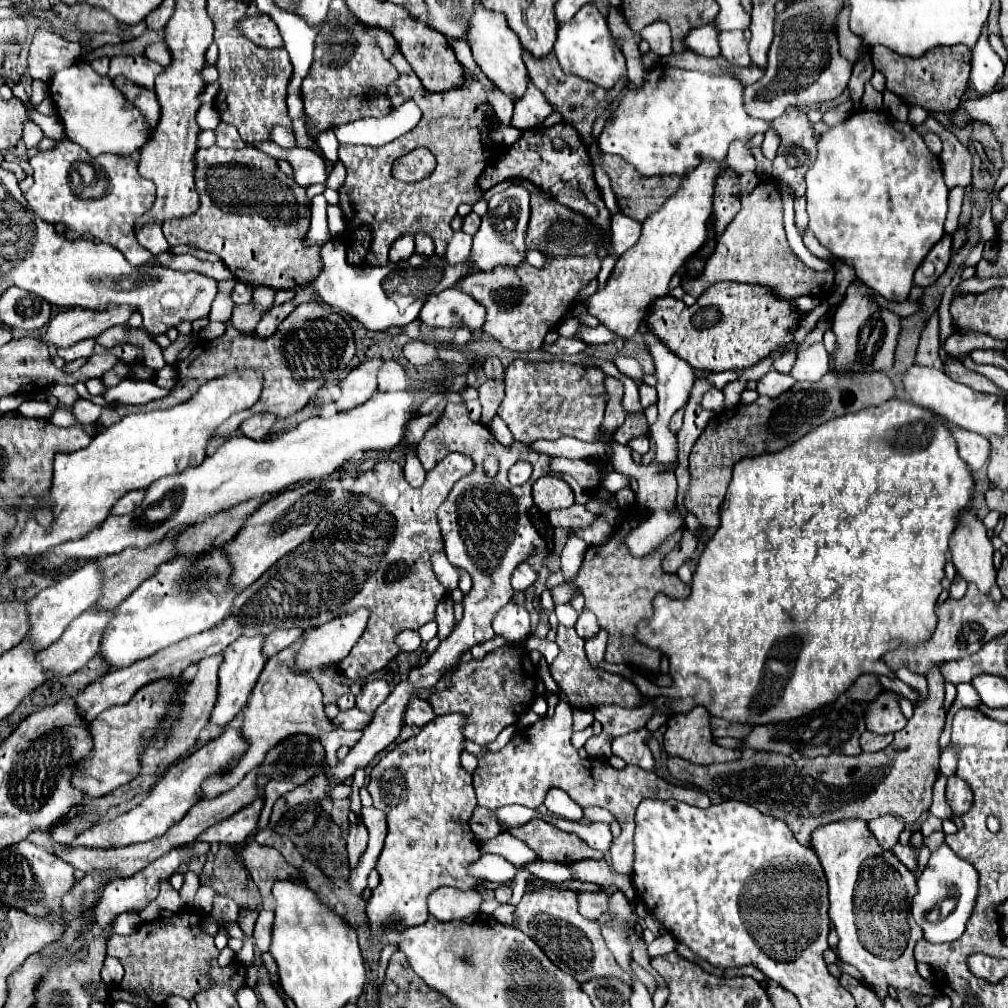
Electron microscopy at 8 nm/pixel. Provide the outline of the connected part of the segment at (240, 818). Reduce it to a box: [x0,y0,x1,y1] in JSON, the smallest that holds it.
[197,799,263,845]

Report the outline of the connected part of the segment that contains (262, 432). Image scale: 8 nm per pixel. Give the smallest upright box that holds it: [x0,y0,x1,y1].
[241,413,279,441]

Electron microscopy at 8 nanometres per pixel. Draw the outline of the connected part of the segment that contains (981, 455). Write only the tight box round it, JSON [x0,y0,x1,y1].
[951,427,991,471]

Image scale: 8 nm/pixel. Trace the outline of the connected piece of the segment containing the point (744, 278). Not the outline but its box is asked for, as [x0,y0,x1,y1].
[680,179,833,299]

